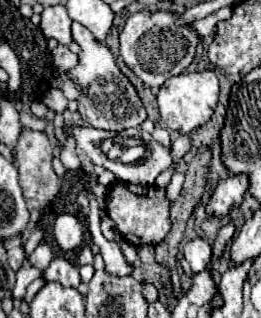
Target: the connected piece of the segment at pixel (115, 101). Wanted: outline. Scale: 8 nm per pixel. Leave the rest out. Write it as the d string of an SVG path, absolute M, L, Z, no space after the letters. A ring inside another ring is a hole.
M77 24L77 44L85 42L81 52L79 52L79 62L75 68L71 68L69 72L65 72L79 88L79 114L81 118L93 126L93 128L101 128L101 130L113 130L113 132L121 132L127 128L137 128L139 124L143 124L143 120L147 118L147 110L139 98L139 94L135 92L133 84L129 82L129 78L119 70L115 56L111 52L111 48L105 42L99 42L93 38L93 34Z

